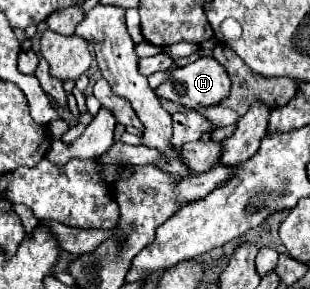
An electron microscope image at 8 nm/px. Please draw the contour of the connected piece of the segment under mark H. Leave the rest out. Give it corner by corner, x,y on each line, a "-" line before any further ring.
199,58
193,64
187,64
183,68
177,68
155,92
159,98
171,100
175,104
181,104
185,108
191,110
203,110
209,106
217,106
227,94
229,94
229,76
225,72
225,68
215,60
215,58

